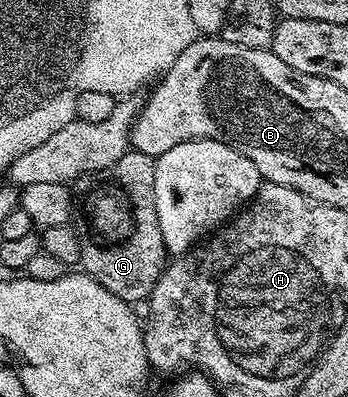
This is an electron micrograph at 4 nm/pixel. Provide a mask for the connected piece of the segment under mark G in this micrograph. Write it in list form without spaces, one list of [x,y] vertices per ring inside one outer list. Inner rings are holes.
[[[129,149],[118,159],[114,167],[114,175],[124,186],[128,186],[136,198],[136,219],[138,225],[135,227],[134,236],[126,236],[126,240],[106,240],[102,232],[98,232],[98,224],[94,224],[94,212],[84,212],[86,217],[86,232],[82,239],[82,256],[79,260],[79,267],[85,275],[90,275],[94,280],[104,285],[110,293],[116,294],[118,298],[128,305],[135,305],[136,302],[145,303],[155,288],[156,282],[165,272],[168,263],[168,253],[164,246],[163,234],[160,231],[158,211],[154,208],[152,190],[150,185],[155,183],[154,164],[155,157],[140,154],[139,151]]]

